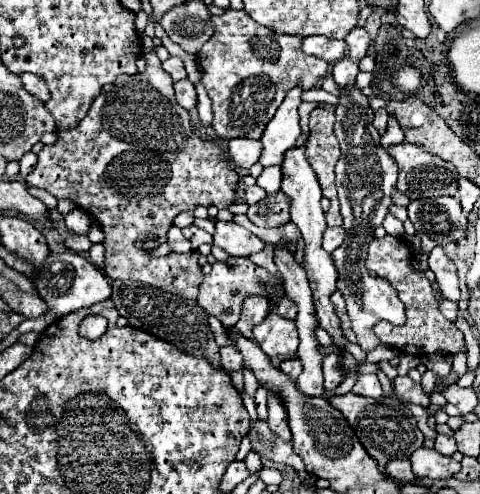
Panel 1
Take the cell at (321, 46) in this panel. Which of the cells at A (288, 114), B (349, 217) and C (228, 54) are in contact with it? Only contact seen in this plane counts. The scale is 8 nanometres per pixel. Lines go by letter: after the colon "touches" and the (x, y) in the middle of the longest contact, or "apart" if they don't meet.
A: apart
B: touches (346, 46)
C: touches (312, 54)

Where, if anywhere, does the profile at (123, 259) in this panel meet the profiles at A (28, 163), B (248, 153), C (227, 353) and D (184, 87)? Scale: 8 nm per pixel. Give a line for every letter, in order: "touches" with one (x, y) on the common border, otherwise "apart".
A: touches (34, 168)
B: touches (230, 158)
C: apart
D: touches (176, 100)

